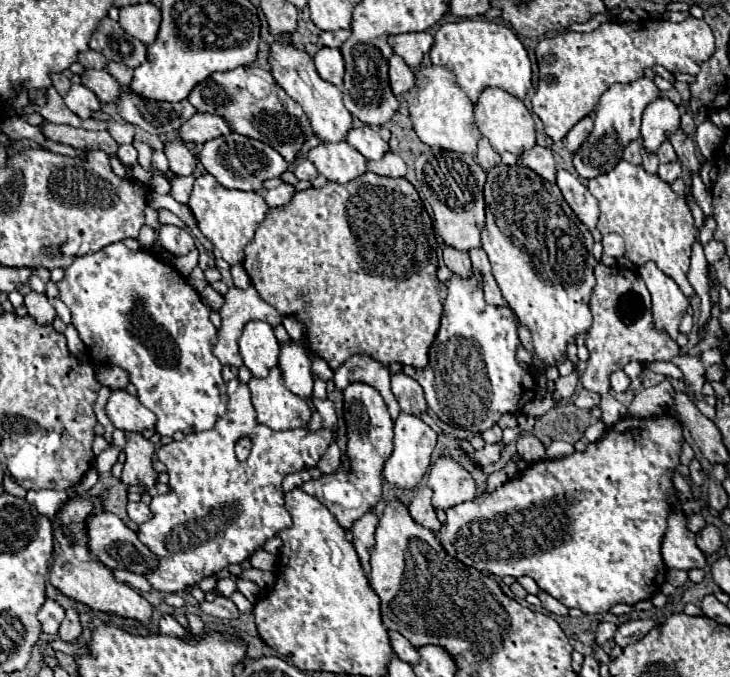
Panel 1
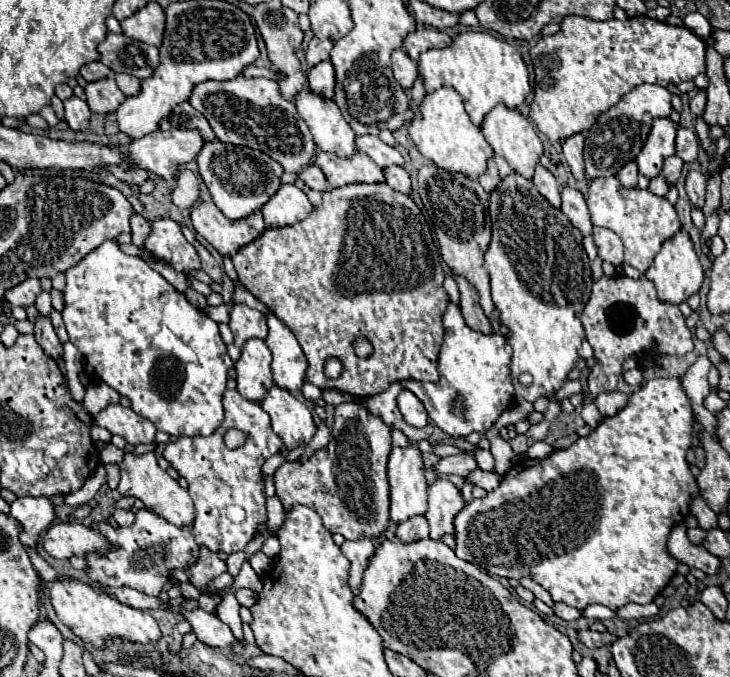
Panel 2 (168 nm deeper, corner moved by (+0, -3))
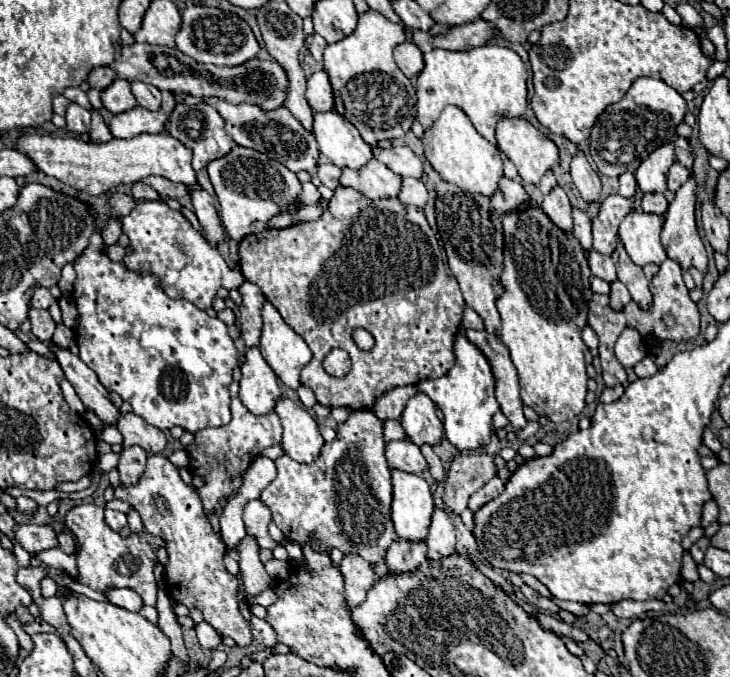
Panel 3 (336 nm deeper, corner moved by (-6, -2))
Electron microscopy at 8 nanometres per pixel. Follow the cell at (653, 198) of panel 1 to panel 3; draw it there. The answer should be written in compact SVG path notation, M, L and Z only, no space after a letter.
M631 211L619 225L619 235L633 263L639 267L647 263L661 265L667 253L659 241L663 215L645 215L643 211Z

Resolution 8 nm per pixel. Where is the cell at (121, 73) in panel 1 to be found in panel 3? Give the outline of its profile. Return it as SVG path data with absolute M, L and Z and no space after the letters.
M131 83L131 89L141 107L149 111L161 109L161 91L157 91L157 87L149 87L147 83Z

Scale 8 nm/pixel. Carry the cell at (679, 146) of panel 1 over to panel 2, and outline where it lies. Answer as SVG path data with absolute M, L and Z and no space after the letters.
M689 170L685 176L685 190L693 206L703 206L705 188L707 188L707 176L701 174L699 170Z

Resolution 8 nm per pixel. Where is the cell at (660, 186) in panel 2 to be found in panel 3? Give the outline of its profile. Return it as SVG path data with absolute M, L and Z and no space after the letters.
M643 195L641 199L641 209L645 213L655 213L663 215L667 211L667 199L663 195Z

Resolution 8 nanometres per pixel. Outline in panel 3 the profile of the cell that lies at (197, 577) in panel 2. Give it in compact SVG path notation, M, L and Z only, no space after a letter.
M149 455L141 481L133 487L115 487L115 499L129 503L141 515L145 531L165 541L165 591L171 601L181 603L187 609L201 609L205 623L221 637L231 637L239 647L251 645L251 627L237 603L239 579L223 565L225 543L213 531L199 495L195 495L179 477L179 469L163 455Z

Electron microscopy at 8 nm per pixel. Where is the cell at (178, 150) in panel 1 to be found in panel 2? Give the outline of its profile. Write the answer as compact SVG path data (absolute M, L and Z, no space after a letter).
M187 168L179 170L179 178L177 178L177 188L173 192L173 204L179 208L191 208L197 198L199 198L199 182L195 178L195 174Z

